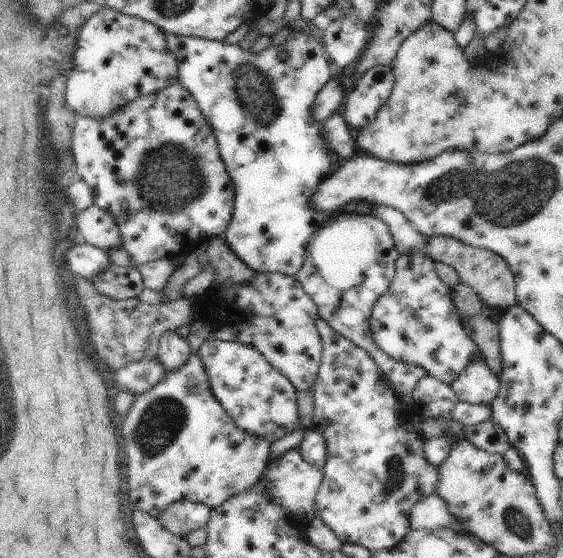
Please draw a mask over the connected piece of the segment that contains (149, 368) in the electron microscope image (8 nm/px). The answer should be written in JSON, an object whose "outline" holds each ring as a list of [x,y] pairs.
{"outline":[[[158,357],[150,361],[134,361],[124,365],[118,371],[112,373],[114,385],[118,391],[128,391],[134,397],[146,393],[152,389],[166,374],[164,365],[158,361]]]}

